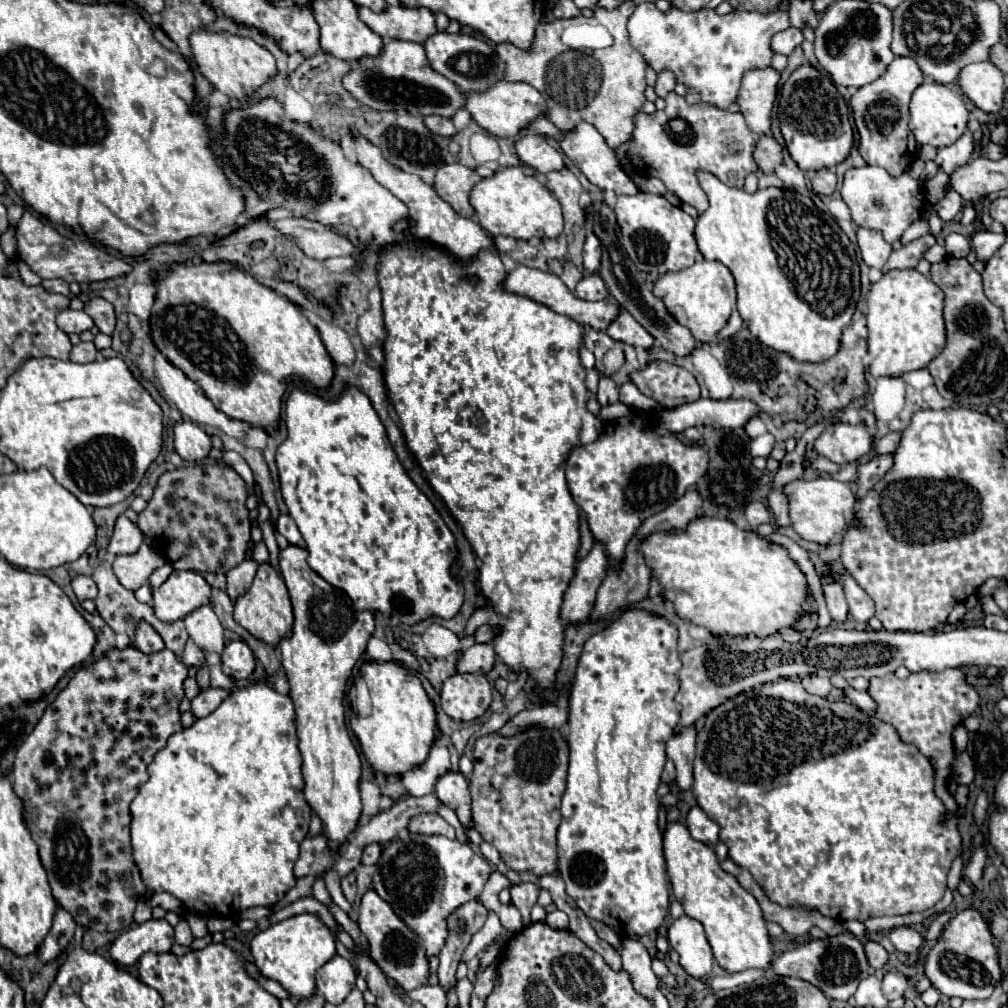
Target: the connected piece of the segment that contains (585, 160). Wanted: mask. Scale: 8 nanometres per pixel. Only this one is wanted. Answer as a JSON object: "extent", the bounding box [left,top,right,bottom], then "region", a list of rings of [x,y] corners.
{"extent":[560,123,638,195],"region":[[[580,123],[574,131],[568,131],[566,137],[560,141],[560,147],[572,159],[572,163],[586,175],[586,179],[592,185],[600,187],[602,191],[614,191],[616,195],[636,195],[638,193],[636,183],[622,171],[616,159],[616,153],[606,145],[604,137],[590,123]]]}

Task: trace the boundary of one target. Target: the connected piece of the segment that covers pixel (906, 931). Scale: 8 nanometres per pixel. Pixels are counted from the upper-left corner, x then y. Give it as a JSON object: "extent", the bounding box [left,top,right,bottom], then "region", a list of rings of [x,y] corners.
{"extent":[890,927,922,953],"region":[[[896,927],[890,931],[890,941],[896,947],[896,951],[902,953],[916,953],[922,945],[922,935],[918,931],[914,931],[912,927]]]}

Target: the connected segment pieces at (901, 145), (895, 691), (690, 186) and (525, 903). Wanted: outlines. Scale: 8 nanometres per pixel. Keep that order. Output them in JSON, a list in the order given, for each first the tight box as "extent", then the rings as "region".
[{"extent":[850,57,924,175],"region":[[[896,57],[882,77],[860,87],[852,95],[850,107],[854,111],[854,121],[860,133],[858,151],[868,165],[878,165],[892,175],[900,175],[916,161],[918,141],[908,129],[908,103],[916,87],[920,87],[922,83],[924,75],[918,63],[908,57]]]},{"extent":[868,669,978,813],"region":[[[944,669],[944,671],[920,671],[910,673],[906,679],[898,679],[894,673],[884,677],[872,677],[868,693],[876,699],[878,709],[876,717],[884,723],[890,723],[904,741],[914,743],[928,759],[932,759],[936,769],[936,795],[944,801],[948,813],[958,809],[958,803],[944,787],[948,775],[948,763],[952,763],[952,731],[962,719],[978,709],[978,693],[966,681],[966,675],[958,669]]]},{"extent":[628,91,758,213],"region":[[[674,91],[668,93],[666,97],[666,107],[662,111],[654,111],[650,115],[646,113],[638,113],[634,119],[634,135],[632,135],[632,145],[628,149],[628,153],[632,155],[632,165],[640,171],[640,173],[648,173],[650,177],[660,179],[668,191],[676,193],[676,197],[682,203],[688,203],[692,207],[698,209],[698,213],[704,213],[708,209],[708,197],[702,191],[702,187],[698,185],[698,177],[696,171],[708,171],[712,175],[716,175],[724,185],[728,187],[742,187],[744,185],[744,177],[748,173],[758,173],[758,165],[752,157],[754,149],[756,149],[756,141],[758,137],[752,135],[752,131],[748,131],[746,121],[740,113],[732,113],[732,111],[722,111],[716,107],[708,107],[704,103],[698,105],[688,105],[684,101],[684,97],[676,95]]]},{"extent":[510,881,538,927],"region":[[[530,881],[526,883],[512,883],[510,887],[510,893],[512,893],[512,903],[514,907],[522,913],[522,923],[524,927],[528,927],[532,923],[530,919],[530,909],[534,907],[536,903],[536,897],[538,897],[538,887]]]}]

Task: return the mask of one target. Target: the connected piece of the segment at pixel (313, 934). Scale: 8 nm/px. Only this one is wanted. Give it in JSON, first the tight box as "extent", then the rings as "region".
{"extent":[250,913,336,999],"region":[[[302,913],[260,931],[250,941],[250,951],[262,975],[278,981],[290,995],[300,999],[310,997],[314,993],[314,975],[328,959],[336,955],[336,937],[318,915]]]}

